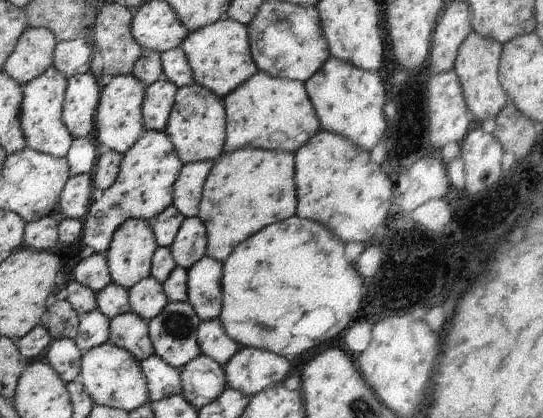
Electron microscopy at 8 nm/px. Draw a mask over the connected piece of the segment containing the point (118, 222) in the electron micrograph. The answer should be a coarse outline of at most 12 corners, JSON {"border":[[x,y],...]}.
{"border":[[166,132],[126,152],[84,220],[88,252],[175,205],[183,161]]}

